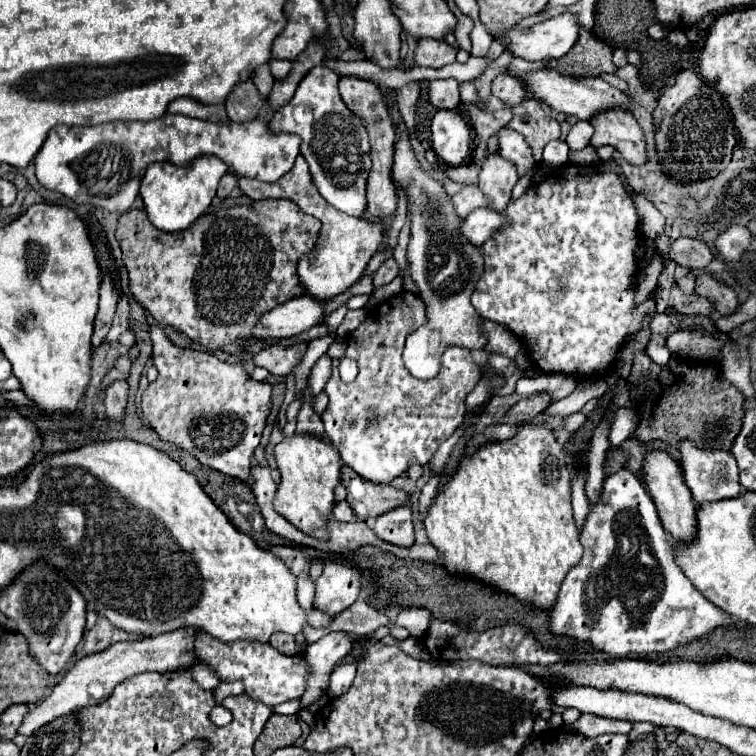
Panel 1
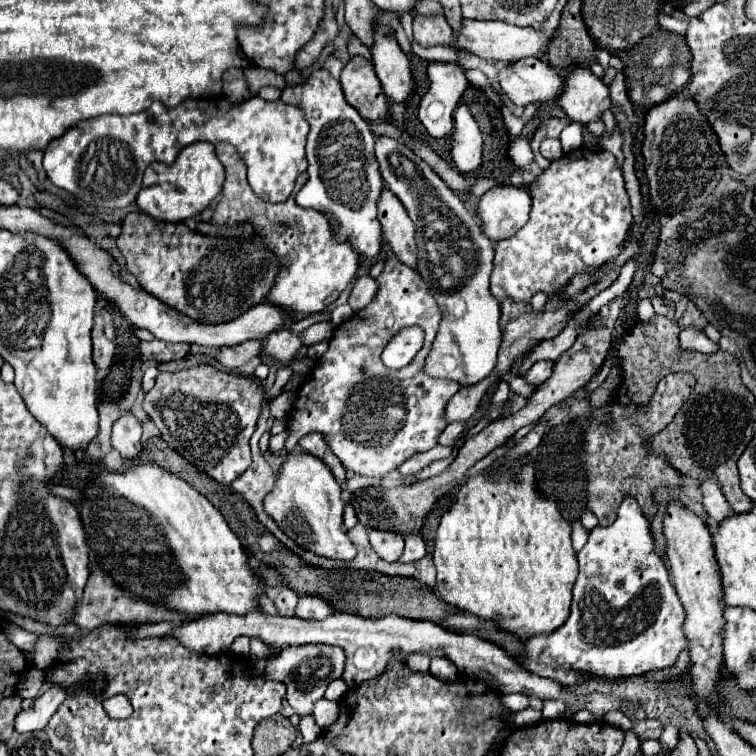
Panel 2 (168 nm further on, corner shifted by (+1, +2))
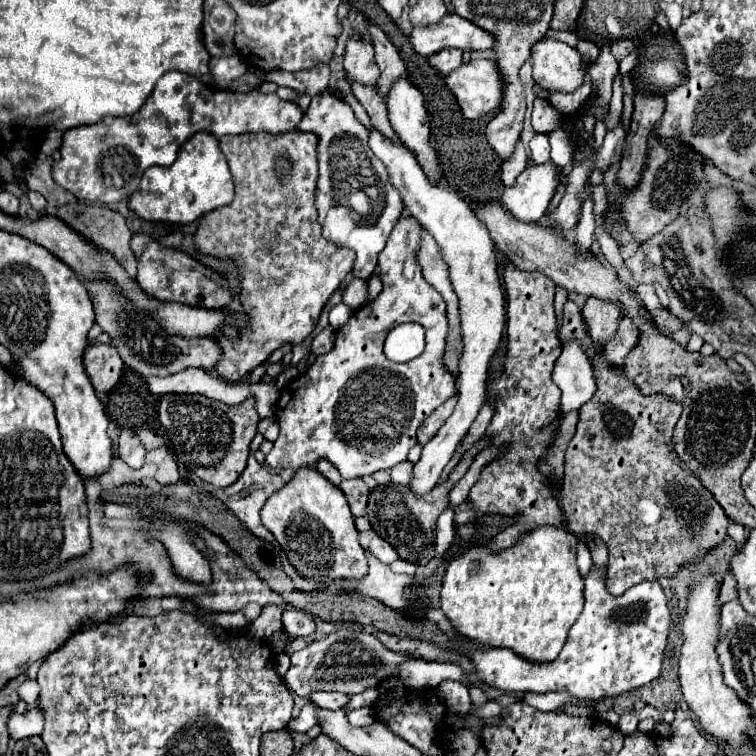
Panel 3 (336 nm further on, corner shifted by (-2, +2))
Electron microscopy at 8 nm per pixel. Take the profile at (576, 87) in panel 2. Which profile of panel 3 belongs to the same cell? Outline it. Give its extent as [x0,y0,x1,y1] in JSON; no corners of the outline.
[532,38,582,92]

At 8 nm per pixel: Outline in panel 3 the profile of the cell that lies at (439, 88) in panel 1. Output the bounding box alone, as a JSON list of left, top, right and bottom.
[428,48,462,74]

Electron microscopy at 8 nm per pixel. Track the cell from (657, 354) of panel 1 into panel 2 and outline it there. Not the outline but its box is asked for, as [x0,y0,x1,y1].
[637,300,655,322]

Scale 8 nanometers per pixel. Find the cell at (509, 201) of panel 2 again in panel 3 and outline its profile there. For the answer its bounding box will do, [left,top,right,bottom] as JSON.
[502,162,560,222]

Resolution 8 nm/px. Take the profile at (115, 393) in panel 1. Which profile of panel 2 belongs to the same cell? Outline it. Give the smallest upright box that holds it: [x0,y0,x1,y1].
[113,410,141,458]

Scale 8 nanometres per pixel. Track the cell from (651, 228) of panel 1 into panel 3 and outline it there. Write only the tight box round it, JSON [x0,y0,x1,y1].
[606,72,622,128]

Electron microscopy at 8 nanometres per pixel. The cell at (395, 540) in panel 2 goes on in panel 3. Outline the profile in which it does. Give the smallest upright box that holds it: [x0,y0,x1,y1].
[370,536,396,564]

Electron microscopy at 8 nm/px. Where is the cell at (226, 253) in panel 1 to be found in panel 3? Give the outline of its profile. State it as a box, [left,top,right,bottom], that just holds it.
[132,234,232,310]

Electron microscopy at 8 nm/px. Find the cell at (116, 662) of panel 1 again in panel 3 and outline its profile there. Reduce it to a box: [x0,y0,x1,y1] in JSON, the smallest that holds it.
[8,708,44,740]

